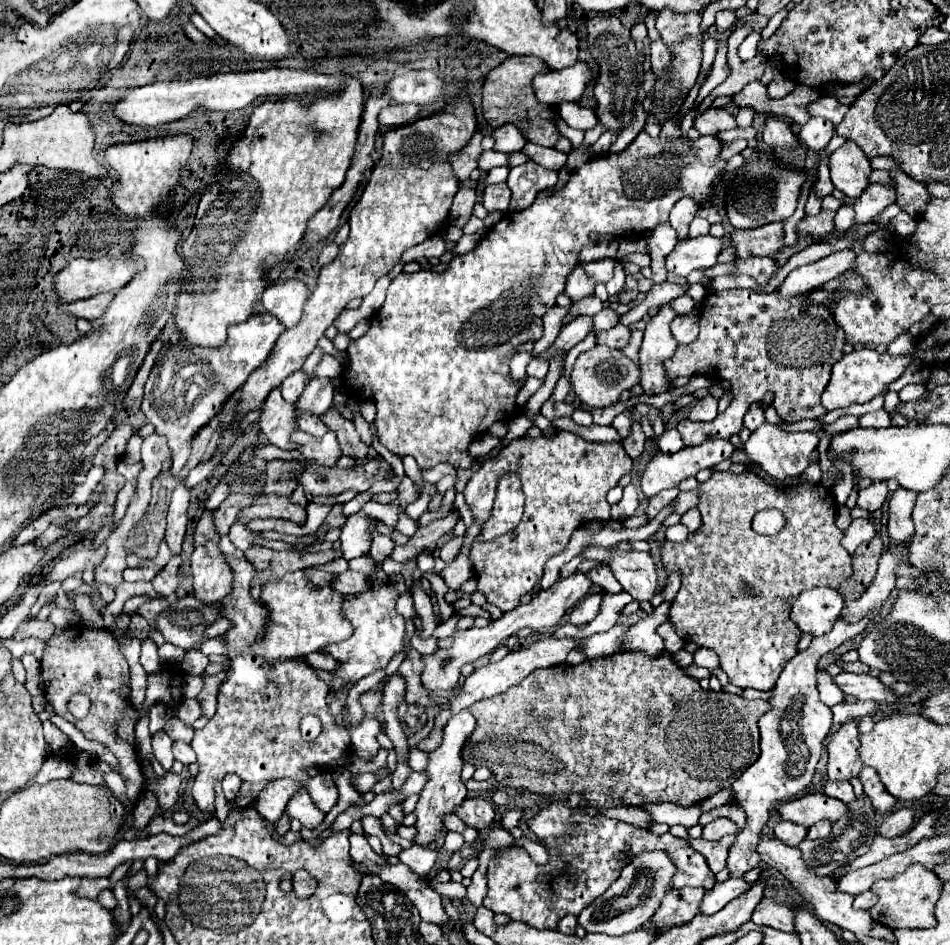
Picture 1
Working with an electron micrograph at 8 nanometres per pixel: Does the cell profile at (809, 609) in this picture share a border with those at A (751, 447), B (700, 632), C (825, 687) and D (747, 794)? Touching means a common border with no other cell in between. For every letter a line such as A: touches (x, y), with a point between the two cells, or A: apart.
A: apart
B: touches (799, 596)
C: apart
D: touches (828, 631)

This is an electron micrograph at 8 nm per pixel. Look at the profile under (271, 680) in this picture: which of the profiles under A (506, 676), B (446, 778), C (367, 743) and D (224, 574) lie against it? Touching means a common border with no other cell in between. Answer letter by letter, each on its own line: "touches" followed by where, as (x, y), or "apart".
A: apart
B: apart
C: touches (349, 736)
D: touches (231, 573)

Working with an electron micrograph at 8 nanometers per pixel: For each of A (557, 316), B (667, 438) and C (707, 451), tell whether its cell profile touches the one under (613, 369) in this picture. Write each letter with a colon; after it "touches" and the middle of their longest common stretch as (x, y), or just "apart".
A: apart
B: apart
C: apart

